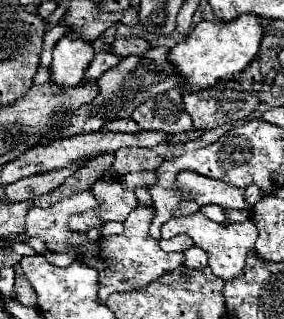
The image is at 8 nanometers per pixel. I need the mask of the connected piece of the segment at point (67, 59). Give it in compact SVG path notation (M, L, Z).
M65 34L53 48L51 80L59 86L77 86L85 78L85 70L95 58L93 46L77 34Z

